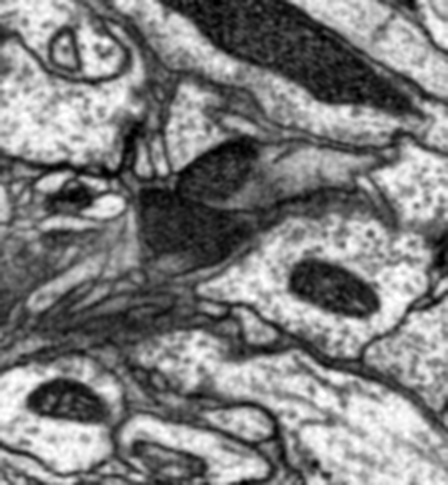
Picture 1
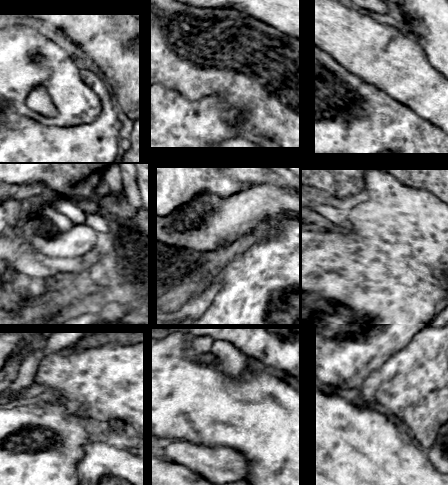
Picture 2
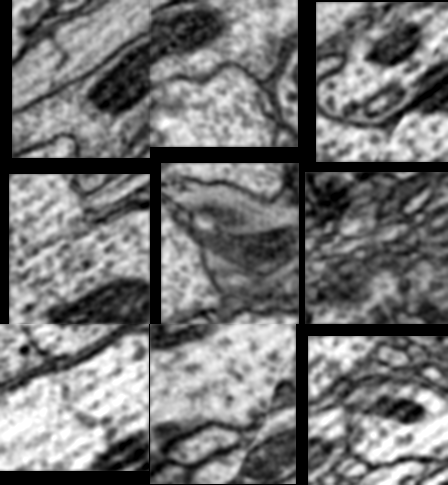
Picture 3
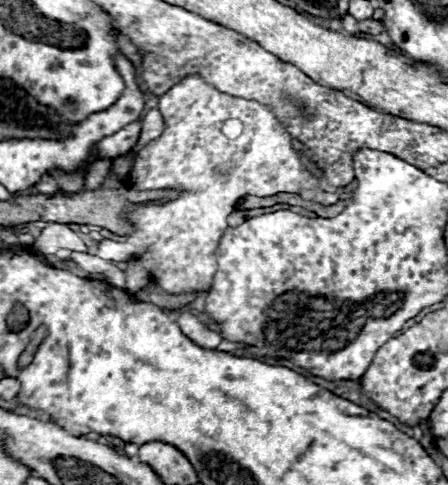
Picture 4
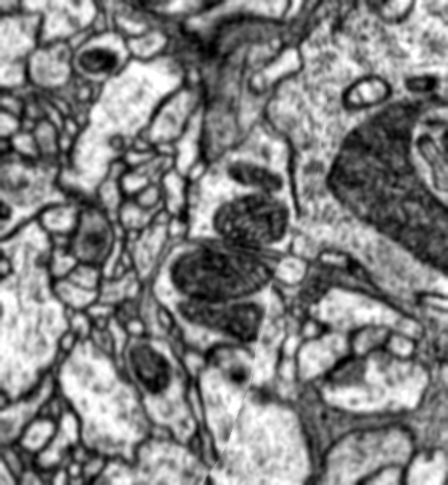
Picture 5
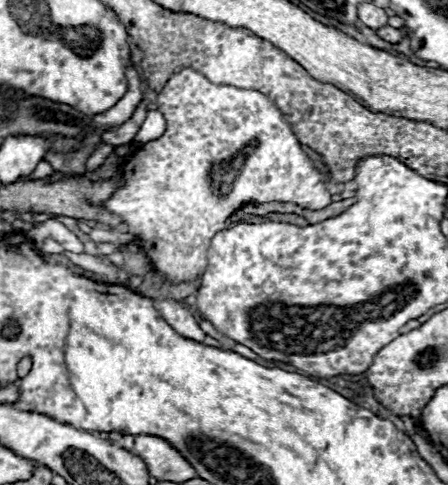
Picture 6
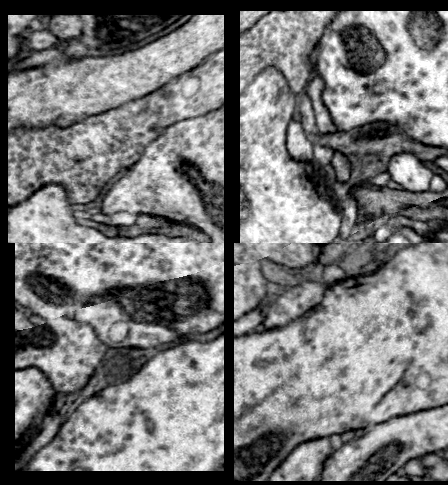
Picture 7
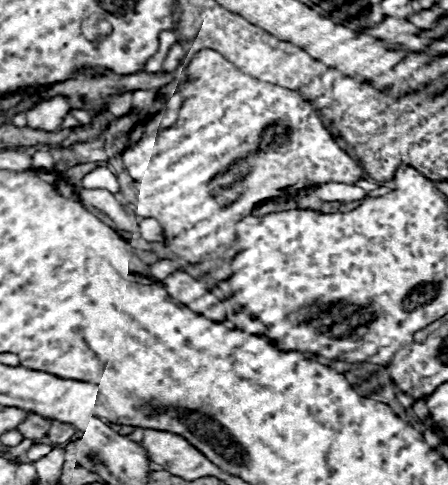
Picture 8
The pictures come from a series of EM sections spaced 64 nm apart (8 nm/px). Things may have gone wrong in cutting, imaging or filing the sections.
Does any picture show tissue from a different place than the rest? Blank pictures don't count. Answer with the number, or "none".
5

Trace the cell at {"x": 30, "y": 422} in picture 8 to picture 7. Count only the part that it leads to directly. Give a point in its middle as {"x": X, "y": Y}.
{"x": 438, "y": 469}

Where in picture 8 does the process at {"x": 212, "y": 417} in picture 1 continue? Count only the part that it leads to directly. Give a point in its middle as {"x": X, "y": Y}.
{"x": 167, "y": 452}

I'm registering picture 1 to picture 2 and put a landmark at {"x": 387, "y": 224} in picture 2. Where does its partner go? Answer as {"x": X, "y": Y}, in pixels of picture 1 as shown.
{"x": 398, "y": 185}

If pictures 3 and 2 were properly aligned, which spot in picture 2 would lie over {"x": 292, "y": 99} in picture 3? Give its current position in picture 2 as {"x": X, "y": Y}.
{"x": 107, "y": 129}

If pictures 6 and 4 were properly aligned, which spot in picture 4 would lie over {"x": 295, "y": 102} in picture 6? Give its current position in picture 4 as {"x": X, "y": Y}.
{"x": 297, "y": 108}

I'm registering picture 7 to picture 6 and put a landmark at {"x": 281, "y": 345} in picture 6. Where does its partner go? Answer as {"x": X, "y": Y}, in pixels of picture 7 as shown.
{"x": 187, "y": 314}

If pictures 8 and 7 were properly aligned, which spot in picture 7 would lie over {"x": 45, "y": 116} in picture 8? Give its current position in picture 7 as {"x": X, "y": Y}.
{"x": 413, "y": 176}

